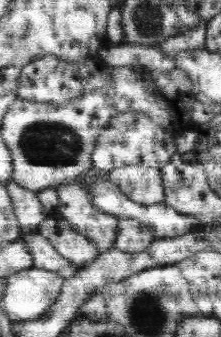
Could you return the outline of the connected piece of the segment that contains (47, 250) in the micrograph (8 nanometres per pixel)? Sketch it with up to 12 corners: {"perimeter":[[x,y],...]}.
{"perimeter":[[38,232],[22,234],[35,268],[65,280],[80,265],[63,258]]}

